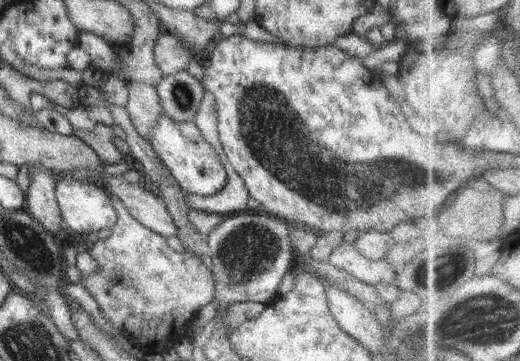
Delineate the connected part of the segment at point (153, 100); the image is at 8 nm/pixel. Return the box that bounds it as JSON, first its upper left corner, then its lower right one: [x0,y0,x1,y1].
[125,82,162,140]

